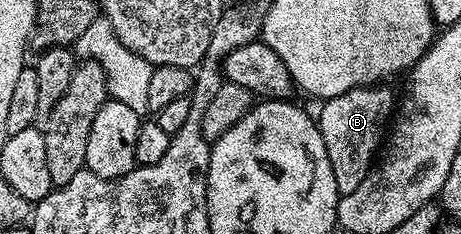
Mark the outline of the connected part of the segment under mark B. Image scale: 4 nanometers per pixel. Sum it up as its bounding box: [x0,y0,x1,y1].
[319,85,395,196]

